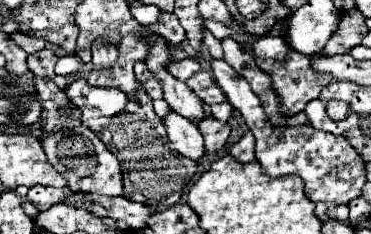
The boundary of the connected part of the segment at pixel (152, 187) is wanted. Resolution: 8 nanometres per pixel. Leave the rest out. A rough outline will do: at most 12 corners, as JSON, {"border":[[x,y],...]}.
{"border":[[66,88],[120,162],[124,194],[164,210],[198,162],[166,146],[166,126],[138,88]]}

